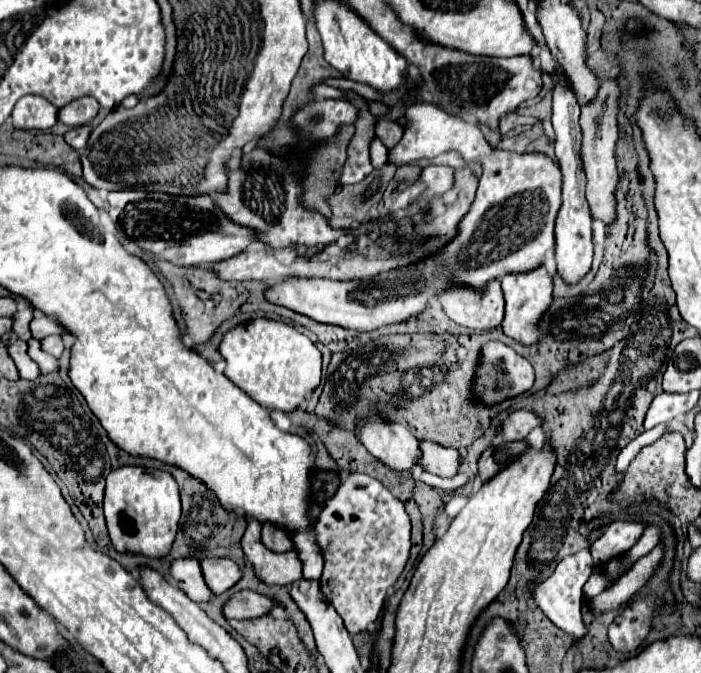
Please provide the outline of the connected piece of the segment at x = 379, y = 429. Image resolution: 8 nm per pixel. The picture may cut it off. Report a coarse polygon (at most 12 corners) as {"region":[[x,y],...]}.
{"region":[[365,419],[359,441],[389,469],[413,471],[419,441],[403,425]]}

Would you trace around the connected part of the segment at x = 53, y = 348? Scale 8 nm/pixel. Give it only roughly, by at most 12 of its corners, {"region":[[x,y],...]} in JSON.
{"region":[[61,335],[41,339],[41,349],[61,357],[65,345]]}

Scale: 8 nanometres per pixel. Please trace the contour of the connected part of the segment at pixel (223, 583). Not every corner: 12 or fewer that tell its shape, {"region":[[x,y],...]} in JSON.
{"region":[[203,559],[201,569],[215,595],[241,579],[231,559]]}

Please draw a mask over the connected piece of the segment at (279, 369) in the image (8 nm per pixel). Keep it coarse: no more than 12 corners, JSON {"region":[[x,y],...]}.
{"region":[[281,321],[223,337],[225,375],[291,413],[321,383],[319,349]]}

